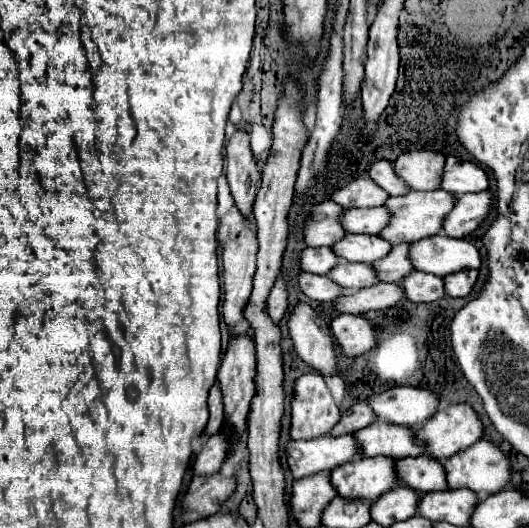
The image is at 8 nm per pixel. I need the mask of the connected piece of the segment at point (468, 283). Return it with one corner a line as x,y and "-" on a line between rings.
465,269
459,273
451,273
443,277
445,283
445,295
449,297
465,297
477,281
477,271
475,269

